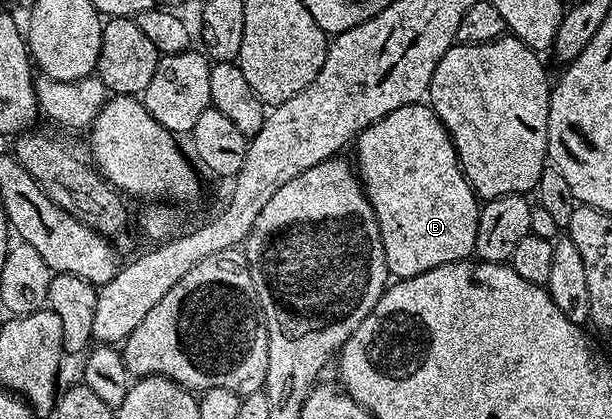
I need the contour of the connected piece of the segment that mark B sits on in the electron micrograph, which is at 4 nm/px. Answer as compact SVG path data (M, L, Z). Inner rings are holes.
M428 102L403 105L403 109L387 113L387 117L361 131L355 140L356 147L355 170L379 221L387 269L394 280L410 279L439 265L460 263L474 254L482 204L463 173L449 130Z

